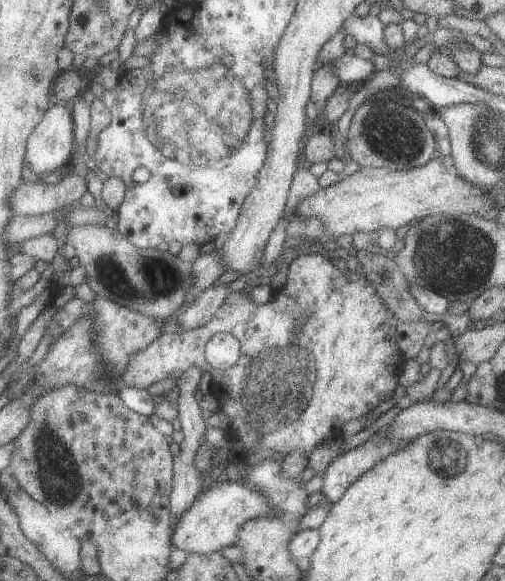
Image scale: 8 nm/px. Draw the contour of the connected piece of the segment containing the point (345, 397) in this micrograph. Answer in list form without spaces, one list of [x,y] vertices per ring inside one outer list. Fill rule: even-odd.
[[[299,253],[287,267],[284,286],[278,290],[274,290],[272,299],[265,305],[258,305],[252,297],[244,295],[241,291],[232,293],[232,295],[226,299],[226,303],[218,310],[218,313],[214,315],[214,319],[209,321],[204,327],[198,327],[198,329],[194,329],[194,331],[185,331],[184,333],[180,333],[179,331],[163,333],[154,343],[150,343],[146,349],[134,353],[134,355],[130,357],[130,365],[128,365],[128,369],[126,369],[126,377],[124,377],[122,385],[133,388],[148,388],[158,383],[158,381],[168,379],[168,377],[170,377],[170,379],[172,379],[172,377],[179,379],[181,375],[184,375],[184,373],[186,373],[188,369],[192,369],[192,367],[202,367],[202,371],[209,373],[214,380],[214,383],[210,382],[210,389],[212,389],[212,393],[220,399],[219,407],[221,410],[229,417],[229,421],[231,422],[229,432],[235,442],[236,450],[241,448],[241,450],[248,454],[248,451],[254,451],[254,449],[260,448],[267,454],[280,453],[280,455],[286,456],[296,449],[296,451],[302,451],[304,455],[309,456],[315,446],[329,439],[340,437],[340,429],[349,419],[366,416],[368,411],[372,411],[379,403],[390,399],[394,394],[394,389],[396,385],[398,385],[398,374],[400,373],[401,365],[404,360],[400,351],[398,351],[398,347],[396,347],[396,343],[394,343],[394,330],[396,324],[397,321],[392,316],[392,313],[387,309],[387,306],[384,305],[384,301],[378,297],[378,293],[375,291],[374,287],[372,287],[372,283],[368,283],[368,279],[365,279],[361,271],[345,271],[342,273],[337,267],[334,267],[330,259],[322,256],[320,253],[310,255],[302,255]],[[222,332],[238,337],[241,341],[242,357],[241,361],[238,361],[238,364],[233,368],[218,371],[207,361],[206,348],[212,337]]]

